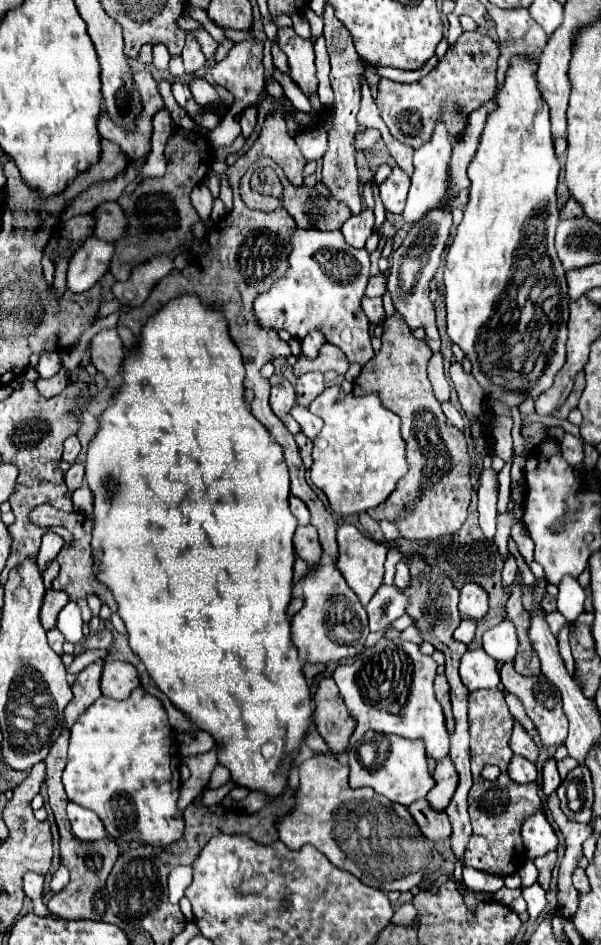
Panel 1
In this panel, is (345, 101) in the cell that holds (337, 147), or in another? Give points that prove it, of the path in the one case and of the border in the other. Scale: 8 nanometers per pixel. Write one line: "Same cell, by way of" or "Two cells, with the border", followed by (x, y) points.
Same cell, by way of (341, 124)

